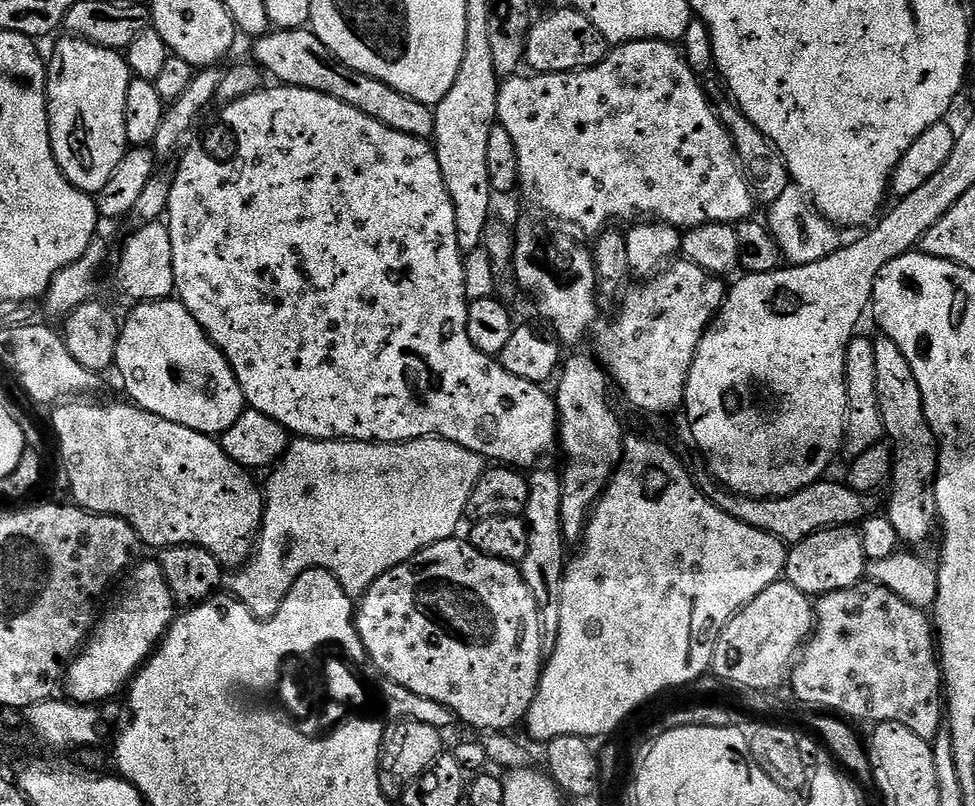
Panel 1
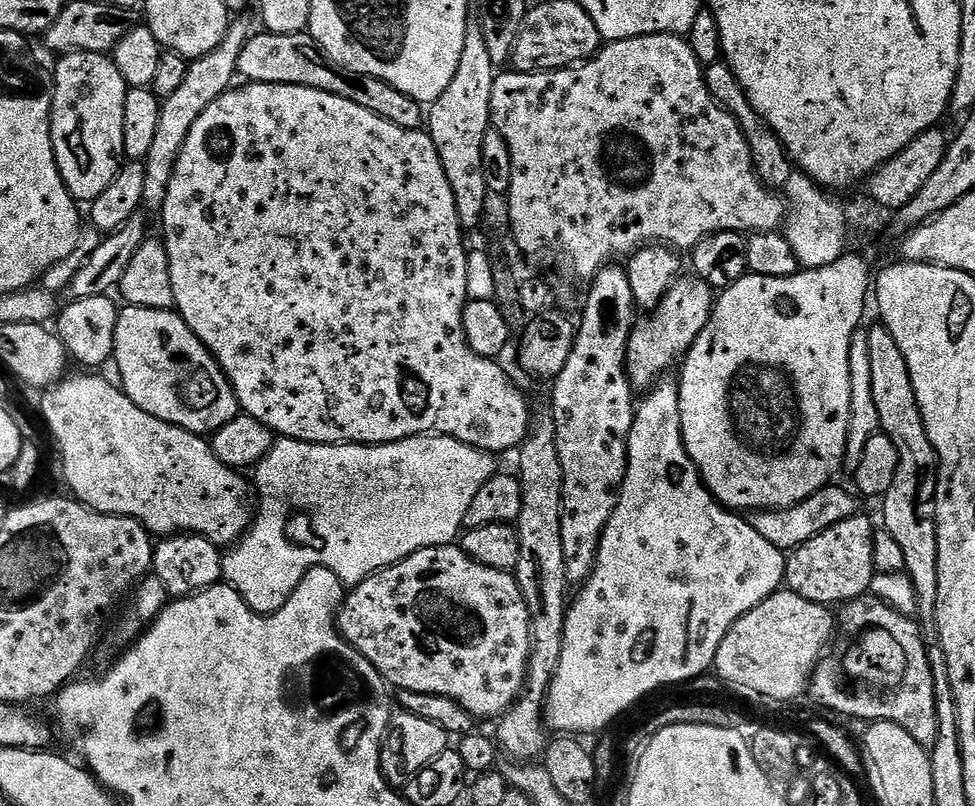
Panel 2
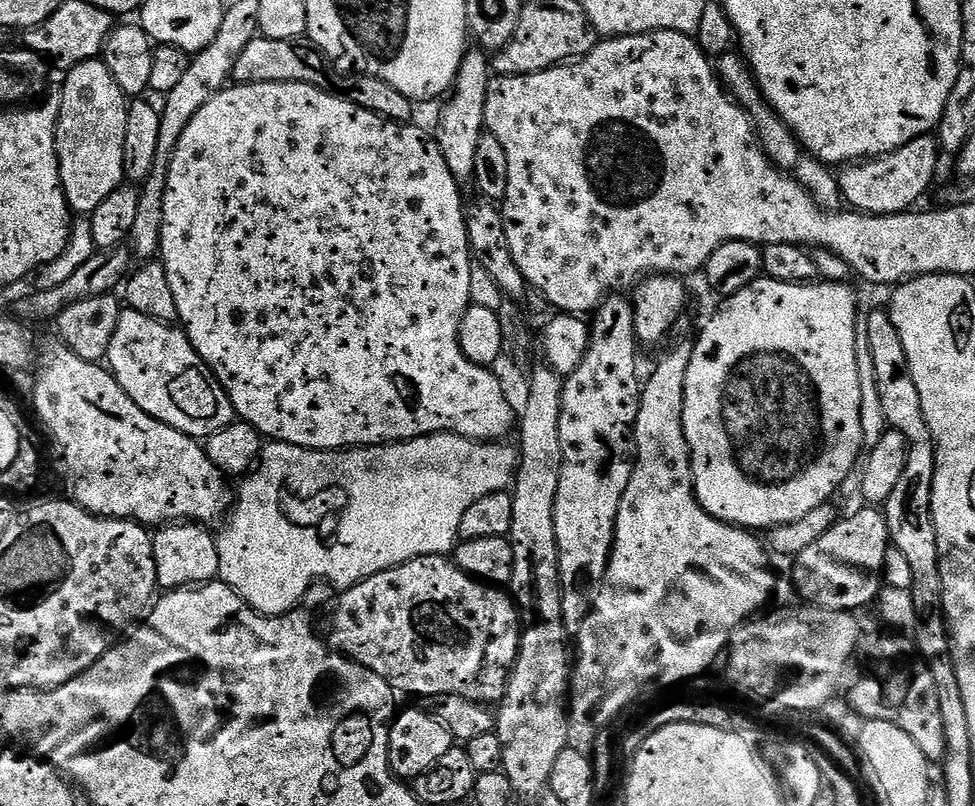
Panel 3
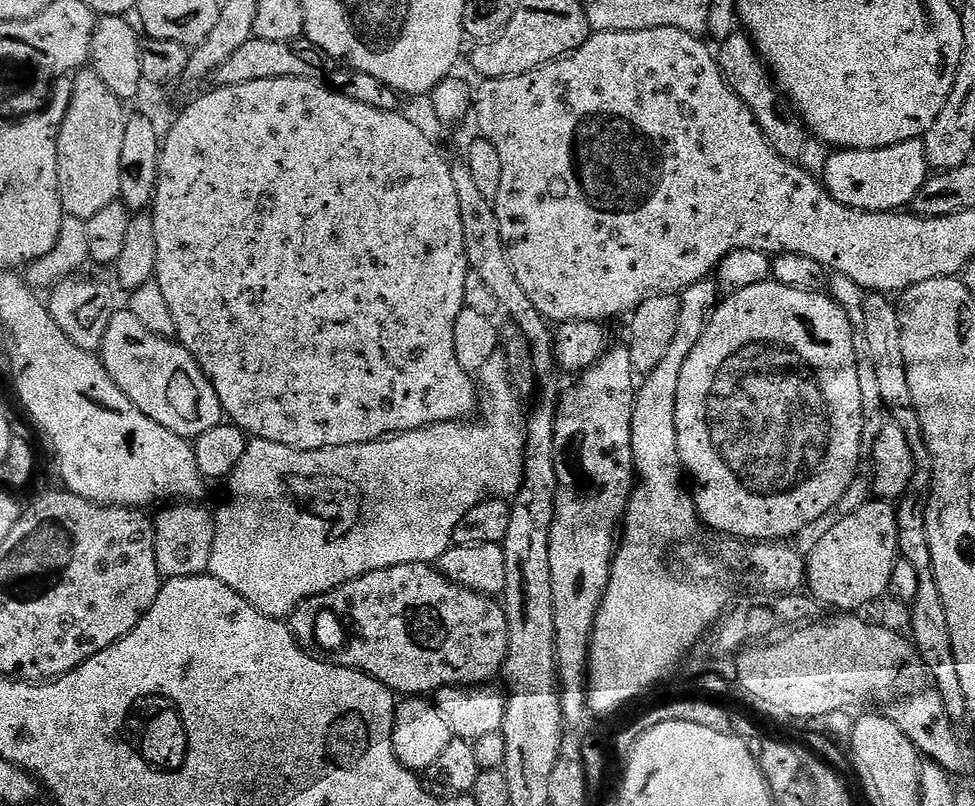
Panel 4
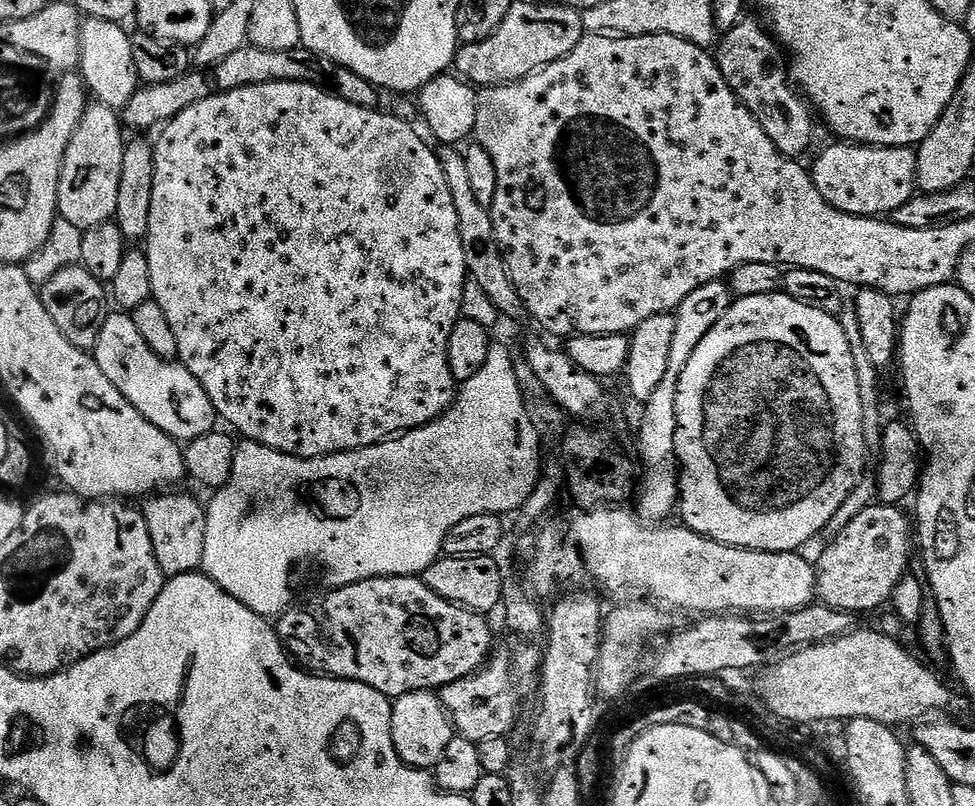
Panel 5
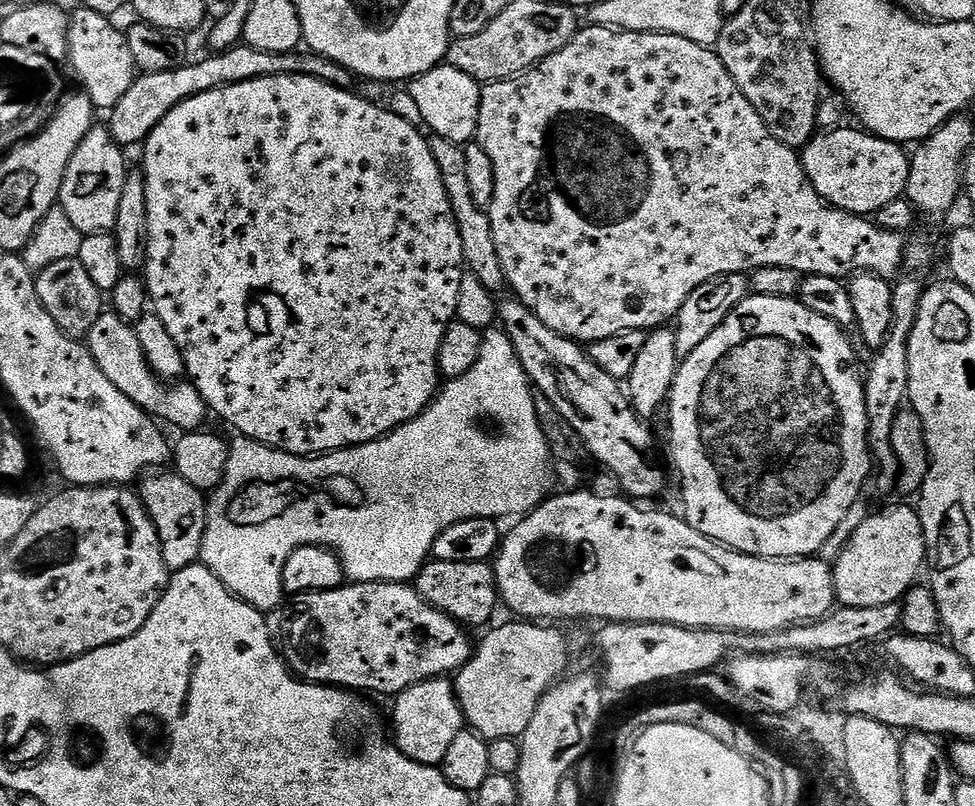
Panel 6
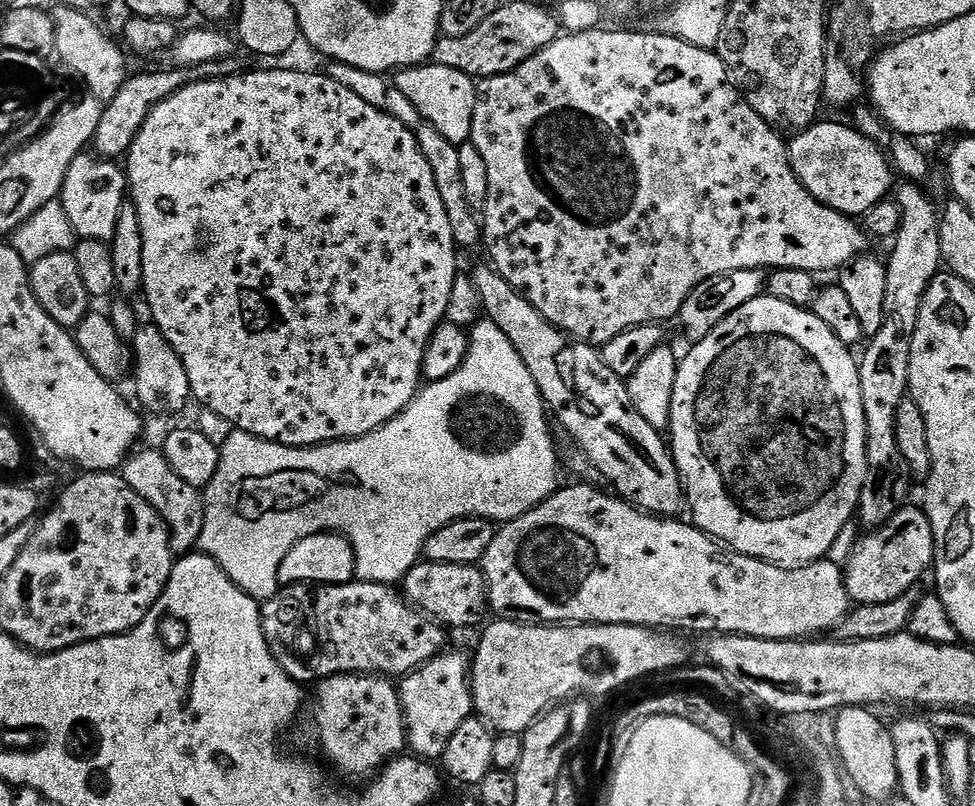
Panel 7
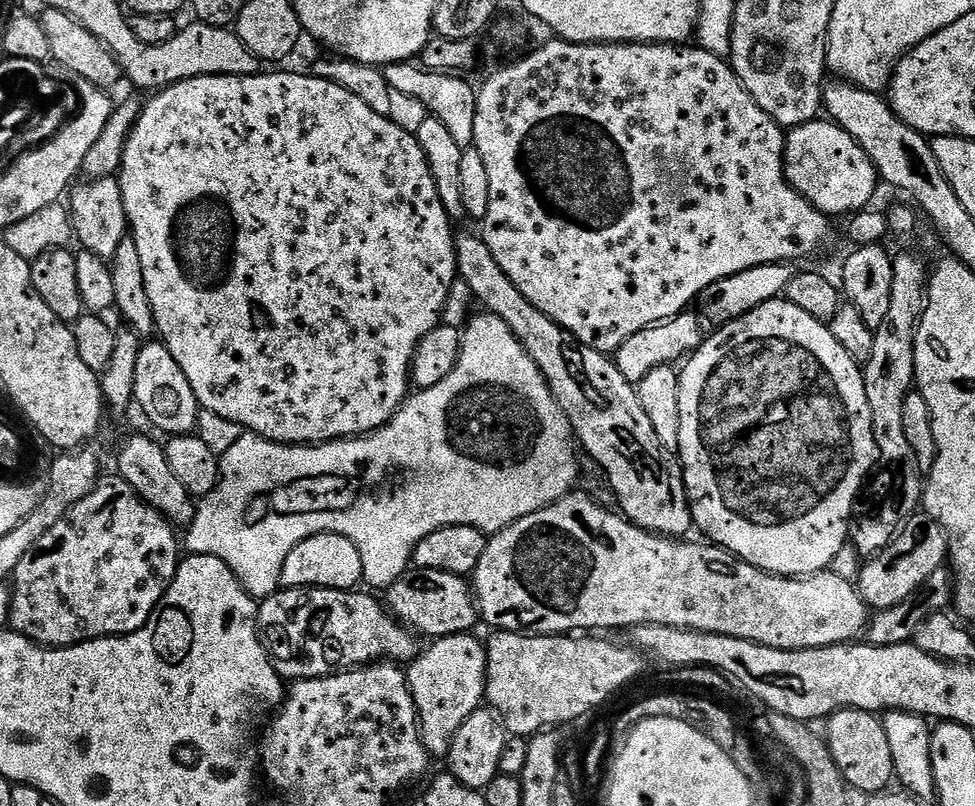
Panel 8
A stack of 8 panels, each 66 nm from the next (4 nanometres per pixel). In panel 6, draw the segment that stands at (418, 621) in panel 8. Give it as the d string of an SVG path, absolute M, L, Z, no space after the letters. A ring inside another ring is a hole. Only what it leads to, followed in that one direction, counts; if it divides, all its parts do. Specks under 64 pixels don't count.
M435 558L420 569L414 581L416 593L432 608L442 610L465 626L487 625L501 603L496 589L496 570L488 562L442 562Z

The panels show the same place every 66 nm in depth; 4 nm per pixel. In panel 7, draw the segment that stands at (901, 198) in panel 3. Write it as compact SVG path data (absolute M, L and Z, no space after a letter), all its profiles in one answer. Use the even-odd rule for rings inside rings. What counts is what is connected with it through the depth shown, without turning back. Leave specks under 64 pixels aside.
M851 123L811 124L806 131L791 137L788 157L802 186L818 202L849 218L862 218L871 208L889 199L894 188L894 169L885 149L863 136Z

